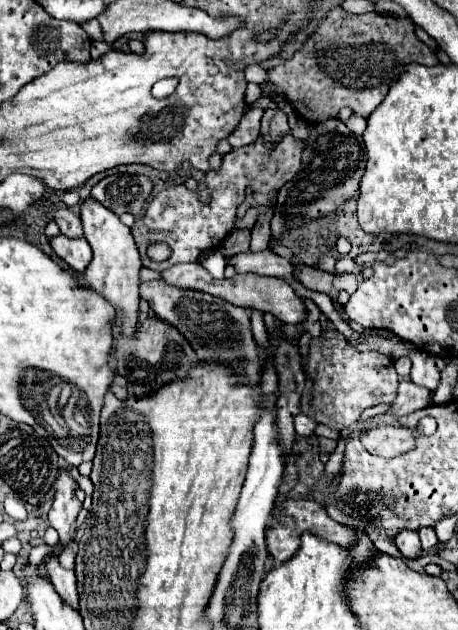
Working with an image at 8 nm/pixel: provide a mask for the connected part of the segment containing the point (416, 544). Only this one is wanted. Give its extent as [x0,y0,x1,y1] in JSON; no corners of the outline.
[395,529,421,559]

